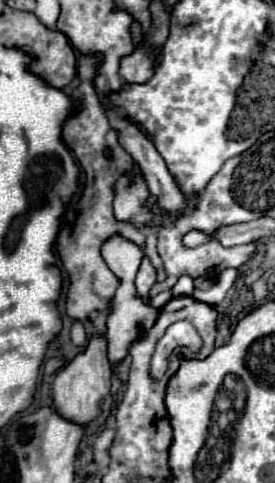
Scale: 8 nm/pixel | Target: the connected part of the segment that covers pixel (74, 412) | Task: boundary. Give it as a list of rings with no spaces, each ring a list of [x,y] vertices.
[[[94,334],[86,348],[74,356],[72,362],[68,362],[64,368],[56,372],[52,390],[54,390],[54,408],[64,418],[78,422],[78,424],[90,424],[100,414],[100,404],[104,396],[110,392],[110,378],[112,378],[112,366],[106,356],[106,338],[102,334]]]

